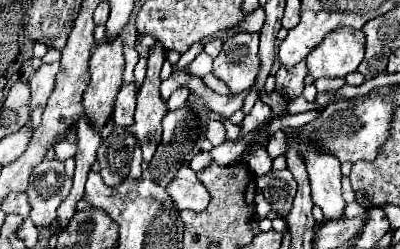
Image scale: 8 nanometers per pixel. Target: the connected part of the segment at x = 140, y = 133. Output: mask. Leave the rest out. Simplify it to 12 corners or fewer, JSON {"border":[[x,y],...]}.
{"border":[[164,49],[148,57],[136,107],[134,135],[148,163],[162,137],[160,69]]}

